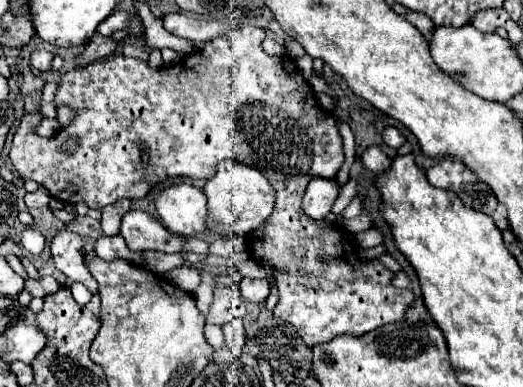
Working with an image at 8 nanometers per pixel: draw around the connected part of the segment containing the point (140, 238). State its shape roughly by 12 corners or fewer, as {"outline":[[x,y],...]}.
{"outline":[[143,210],[123,216],[133,252],[183,252],[185,238]]}

